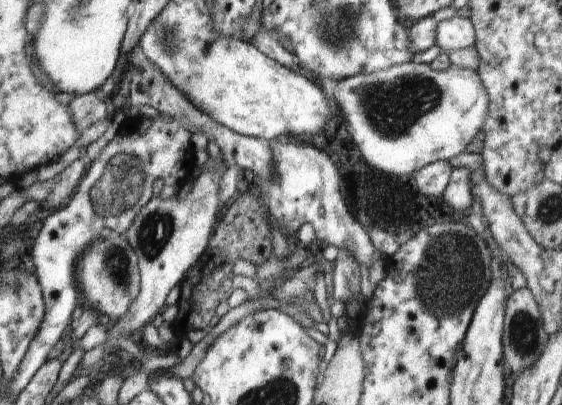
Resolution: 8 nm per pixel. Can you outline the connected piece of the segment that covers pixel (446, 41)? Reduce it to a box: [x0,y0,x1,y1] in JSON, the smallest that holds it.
[435,17,475,53]

